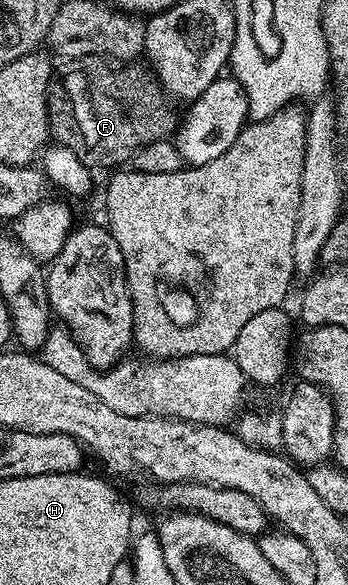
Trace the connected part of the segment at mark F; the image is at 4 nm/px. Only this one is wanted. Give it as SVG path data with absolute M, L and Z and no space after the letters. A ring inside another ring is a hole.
M87 61L82 65L68 66L71 68L60 79L59 76L52 78L51 86L47 89L50 138L65 149L71 149L87 168L122 168L130 164L143 147L153 142L170 140L176 134L181 123L180 116L175 116L176 104L164 91L150 66L138 67L139 65L132 61L115 69L119 71L99 71L98 62Z

